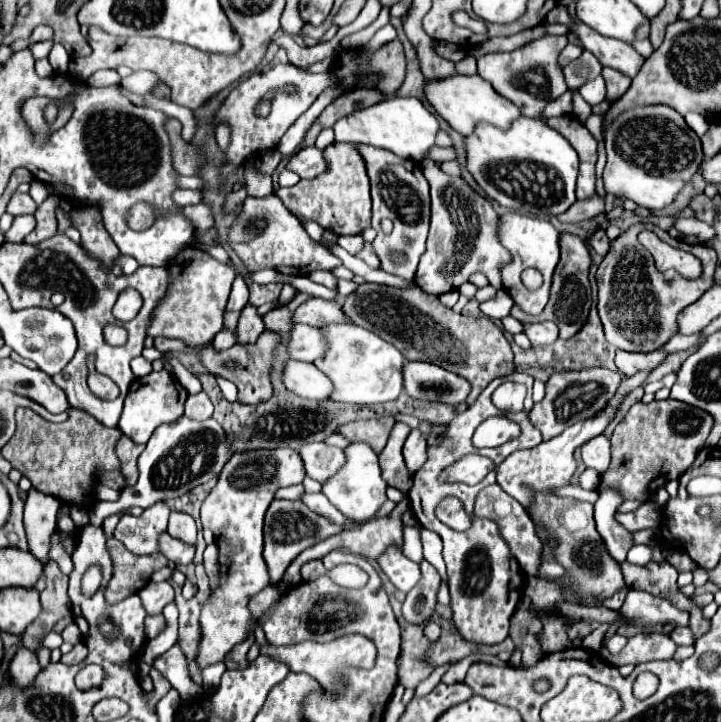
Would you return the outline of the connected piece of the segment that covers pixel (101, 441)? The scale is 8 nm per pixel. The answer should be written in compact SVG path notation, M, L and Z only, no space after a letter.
M30 408L16 410L16 432L10 442L2 448L2 456L20 470L36 490L56 496L70 506L90 506L90 490L94 500L94 486L98 484L100 472L120 470L116 456L116 442L122 432L118 428L106 428L98 424L90 414L72 408L70 420L62 424L50 424Z

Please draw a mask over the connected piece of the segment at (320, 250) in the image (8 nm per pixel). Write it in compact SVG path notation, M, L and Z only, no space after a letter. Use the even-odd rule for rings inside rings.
M276 194L266 196L266 198L248 196L244 200L242 214L236 218L236 222L230 230L228 242L236 250L240 260L252 272L264 270L264 268L274 268L274 270L288 272L288 274L306 276L314 270L334 270L342 264L324 246L316 244L308 236L308 232L304 230L300 220L292 212L286 210L286 206L282 204L282 200Z

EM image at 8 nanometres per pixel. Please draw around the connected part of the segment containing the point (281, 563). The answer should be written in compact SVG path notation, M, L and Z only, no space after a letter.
M274 500L266 512L264 522L264 560L268 564L270 572L270 584L278 584L282 580L284 570L290 566L290 562L310 548L316 542L322 542L334 534L342 532L340 526L328 522L326 518L310 512L306 504L302 502L290 502L290 500Z

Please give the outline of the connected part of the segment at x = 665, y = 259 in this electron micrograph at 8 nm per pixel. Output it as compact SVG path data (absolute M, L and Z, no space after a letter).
M646 230L638 236L638 240L642 246L648 248L648 252L652 252L658 270L662 270L662 272L676 270L684 278L692 278L692 280L696 280L702 274L702 264L694 254L672 248L666 242L658 240L658 236L654 236L652 232L646 232Z

